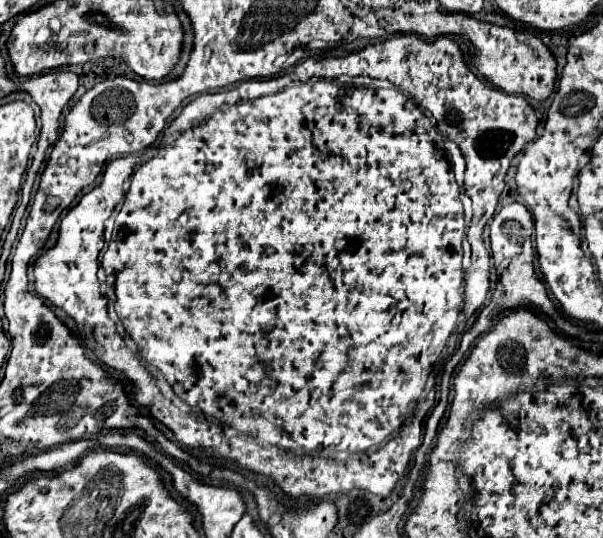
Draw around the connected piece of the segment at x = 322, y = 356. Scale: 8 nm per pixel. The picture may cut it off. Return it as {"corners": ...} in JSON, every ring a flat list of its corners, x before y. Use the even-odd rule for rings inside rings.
{"corners":[[410,34,410,36,396,36,396,38,388,38,388,40,382,40,382,42,370,44,370,46,366,46,364,50,358,51,356,54,348,54,345,57,325,56,318,61,316,61,316,58,309,57,294,68,291,76,294,76,294,74,302,76,302,74,304,74,304,72,302,72,302,68,312,68,312,74,314,74,316,78,290,78,290,74,288,74,288,78,286,78,286,76,280,76,280,78,272,78,272,80,252,80,252,82,244,82,244,84,240,84,238,88,228,90,228,92,220,92,220,94,206,93,198,96,194,102,190,102,184,106,180,116,174,119,170,126,164,130,164,140,162,141,163,143,166,142,168,144,158,146,156,156,154,156,154,158,150,158,148,162,144,162,144,164,140,165,134,174,132,173,132,170,134,170,136,162,134,162,134,158,132,158,132,156,122,156,109,162,108,168,104,170,104,176,102,176,100,186,96,186,96,188,92,188,90,192,86,192,86,194,80,198,80,202,78,202,74,208,70,208,70,210,68,210,68,214,62,218,62,224,60,224,60,230,58,230,58,240,56,240,56,244,54,244,52,248,48,248,42,256,38,256,38,258,34,260,34,264,32,264,32,266,34,266,34,288,36,288,36,294,38,294,38,296,42,296,42,298,50,300,54,306,62,308,62,310,64,310,64,312,74,320,74,324,76,324,78,332,80,332,82,336,86,336,86,338,88,338,88,342,90,342,90,346,92,346,94,356,96,356,104,366,108,366,110,370,114,370,114,372,122,374,126,380,130,380,130,382,132,382,134,402,136,402,138,406,148,408,150,416,152,416,154,420,158,420,160,424,164,424,164,426,174,434,176,442,178,442,178,444,182,444,184,448,190,448,192,452,196,452,196,454,200,454,200,456,206,456,206,458,214,458,214,460,218,460,218,458,234,460,240,468,246,468,246,470,250,470,250,472,256,472,256,474,260,474,260,476,270,478,270,480,272,480,272,482,274,482,274,484,276,484,276,486,286,494,286,496,290,496,290,498,294,498,294,500,296,500,296,498,302,498,302,496,306,496,306,498,314,500,314,498,324,498,324,496,330,496,330,494,346,494,346,492,350,492,350,490,366,490,366,492,370,492,370,494,376,494,376,496,388,498,388,496,392,496,392,494,394,494,396,484,404,478,404,474,406,474,406,470,408,470,408,464,410,464,410,458,412,458,412,452,414,452,414,450,420,446,420,442,422,442,422,438,420,438,420,436,422,436,423,432,424,418,426,418,428,410,430,410,430,408,435,404,434,394,428,394,424,402,418,402,418,400,420,400,420,394,422,394,422,390,424,390,424,386,426,386,426,380,428,380,430,372,432,372,434,366,442,360,442,351,446,349,447,340,450,338,452,332,454,332,454,328,456,328,458,314,462,312,464,302,466,302,466,306,470,306,470,316,472,316,476,310,480,310,480,308,484,306,484,302,486,302,486,296,488,296,488,290,490,290,490,254,488,254,488,250,486,250,486,246,484,246,482,230,484,230,486,222,494,216,494,210,496,210,496,204,498,204,500,192,502,192,502,188,504,188,504,176,506,176,506,172,508,172,510,160,512,160,512,158,514,158,514,156,524,148,524,144,528,144,528,142,532,142,532,140,536,138,538,116,536,116,534,108,528,104,528,100,526,100,524,96,518,96,518,94,506,94,506,92,498,90,496,86,490,86,488,82,482,82,482,80,480,80,480,78,470,70,470,66,466,64,466,60,464,60,464,54,462,54,460,46,458,46,454,40,446,38,446,36,436,38,436,40,422,40,422,38,412,36,412,34],[341,75,348,75,350,77,370,76,370,78,386,78,386,80,394,82,402,92,410,94,410,98,408,98,408,96,404,96,402,92,394,90,394,88,386,90,386,88,376,88,376,86,358,86,358,84,346,84,346,82,336,80,336,78],[420,106,422,106,424,110,430,110,430,112,432,112,432,116,434,116,434,120,436,120,436,126,438,126,438,128,428,120,428,116,422,112,422,108,420,108],[130,174,132,174,130,190,124,194,124,180,126,180,126,178,130,178],[463,183,464,190,466,190,466,194,470,196,470,200,472,200,472,208,474,208,474,216,472,216,472,222,470,222,470,228,468,228,468,238,470,238,470,244,472,244,472,268,470,268,470,274,466,274,466,292,464,292,464,268,462,268,462,238,464,238,464,235,466,234,467,226,464,224,464,208,462,208,462,202,460,202,460,198,458,198,458,196,460,196,460,190,462,190],[109,303,113,303,113,316,109,314],[117,323,122,323,122,326,126,328,127,337,132,338,132,340,134,340,134,344,138,346,138,354,140,354,140,358,142,358,150,368,154,368,154,372,156,372,156,374,160,374,160,376,162,376,162,378,172,386,174,394,176,394,180,400,178,400,178,398,176,398,176,400,166,400,166,398,160,394,160,390,158,390,158,386,156,386,156,380,154,380,154,378,144,370,144,366,140,364,138,354,132,354,132,352,128,352,128,350,126,350,124,338,116,332],[190,406,192,406,192,408,198,408,198,410,200,410,200,412,204,412,206,416,212,416,212,418,214,418,216,422,220,422,222,426,232,426,232,428,236,428,240,434,250,436,250,438,254,438,254,440,258,440,258,442,262,442,262,444,266,444,266,446,276,446,276,448,280,448,280,450,288,450,288,452,302,450,304,454,325,456,330,460,330,462,326,462,326,458,294,458,294,454,282,454,282,452,278,452,278,450,266,450,266,446,246,446,246,442,238,442,238,438,228,438,228,440,226,440,226,438,222,438,222,428,220,428,220,426,216,426,216,424,212,422,212,418,206,418,204,414,198,414,198,410,190,410]]}

